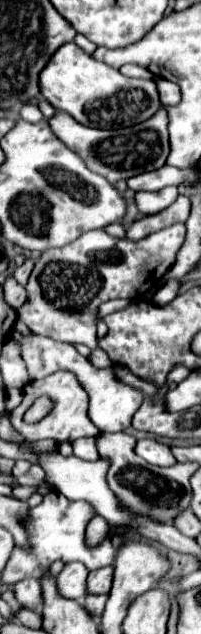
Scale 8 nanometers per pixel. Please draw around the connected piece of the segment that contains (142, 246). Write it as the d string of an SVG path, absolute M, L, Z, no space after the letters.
M173 223L141 241L129 241L113 239L99 229L83 233L65 247L47 249L37 259L25 285L27 299L17 309L19 321L35 335L83 343L93 349L97 345L97 307L109 299L135 299L153 289L175 263L177 251L185 243L185 233L183 223Z

